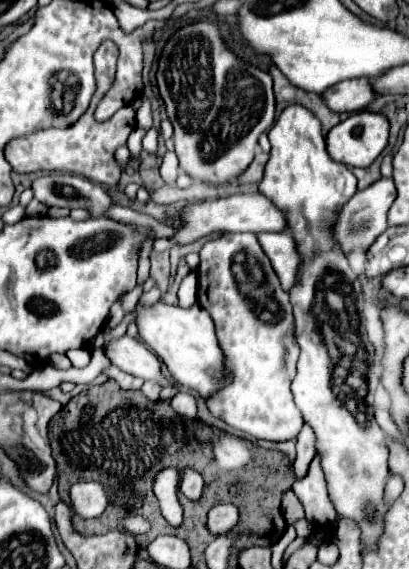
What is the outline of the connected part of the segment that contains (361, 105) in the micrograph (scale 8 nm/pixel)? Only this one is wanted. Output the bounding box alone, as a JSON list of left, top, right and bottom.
[320,79,374,113]

